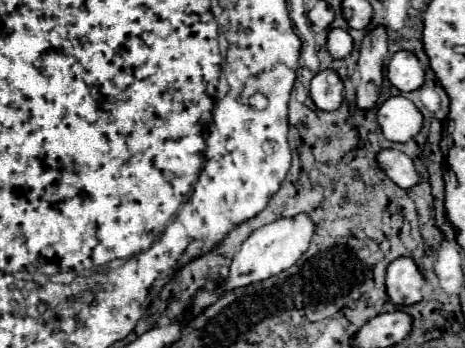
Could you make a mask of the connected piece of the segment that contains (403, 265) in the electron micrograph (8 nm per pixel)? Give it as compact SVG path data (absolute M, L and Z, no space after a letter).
M398 257L388 265L386 291L394 305L412 305L422 299L424 275L410 257Z

